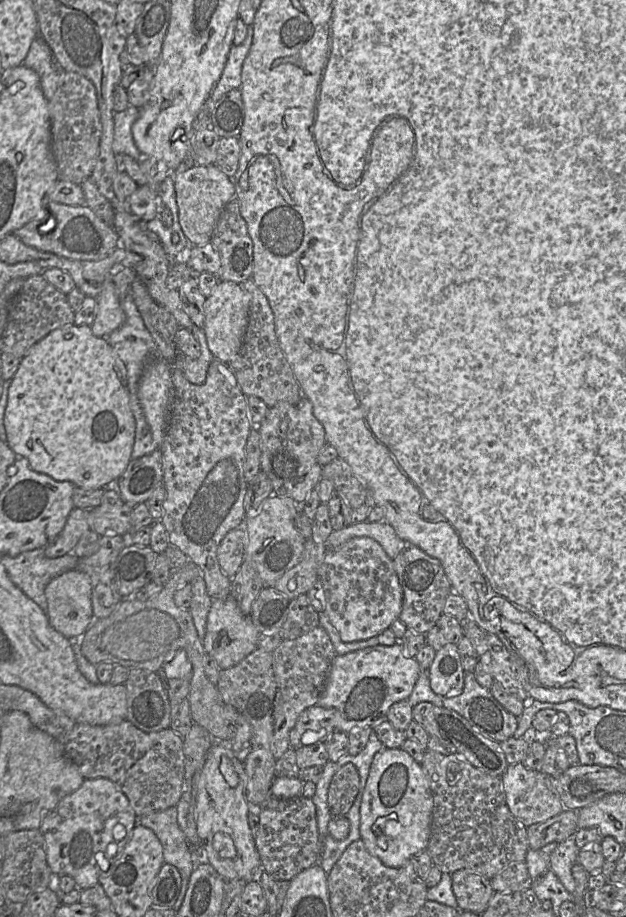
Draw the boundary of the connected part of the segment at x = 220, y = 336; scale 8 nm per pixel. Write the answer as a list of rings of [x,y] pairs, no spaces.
[[[219,280],[204,302],[203,331],[209,350],[215,359],[228,363],[238,353],[248,323],[250,296],[242,285]]]

